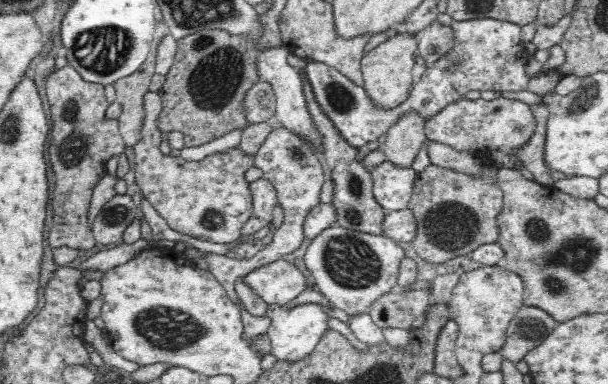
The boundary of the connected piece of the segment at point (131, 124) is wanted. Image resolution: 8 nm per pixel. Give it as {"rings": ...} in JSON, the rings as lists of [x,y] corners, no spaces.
{"rings":[[[154,60],[139,66],[136,72],[116,80],[115,88],[117,101],[122,103],[122,114],[118,118],[119,131],[125,146],[136,146],[142,140],[144,128],[144,98],[150,90],[154,76]]]}

